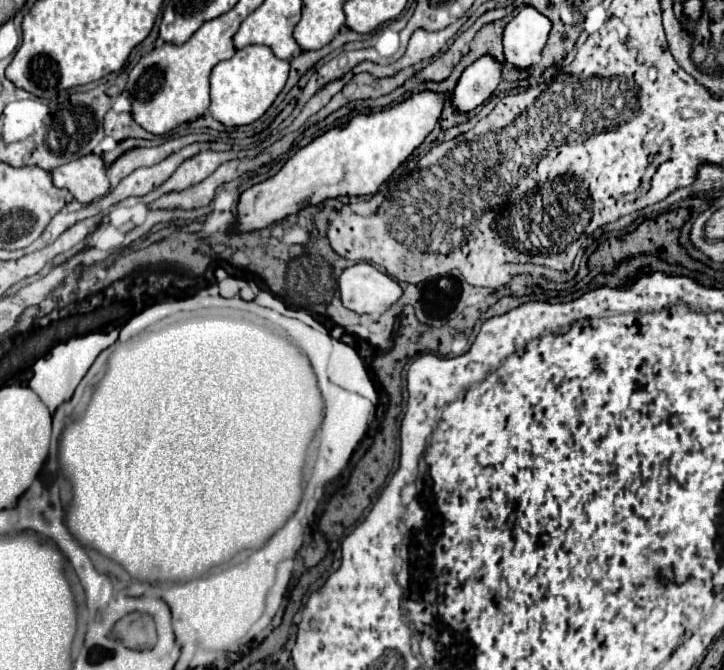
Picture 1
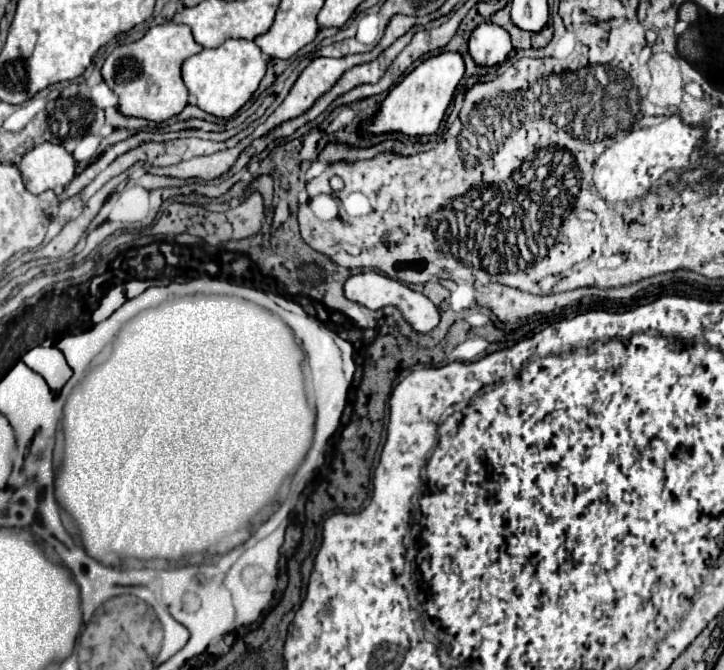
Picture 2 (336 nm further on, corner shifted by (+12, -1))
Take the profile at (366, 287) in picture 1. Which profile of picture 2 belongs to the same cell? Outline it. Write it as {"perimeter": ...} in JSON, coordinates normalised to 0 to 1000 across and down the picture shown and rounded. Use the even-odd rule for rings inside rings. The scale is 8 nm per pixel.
{"perimeter":[[[508,404],[508,407],[497,407],[497,410],[486,410],[481,419],[478,419],[478,428],[475,428],[475,437],[483,449],[492,449],[492,452],[500,452],[500,455],[544,455],[555,464],[558,476],[569,485],[569,491],[580,500],[588,500],[594,497],[605,482],[608,482],[608,467],[602,461],[602,455],[586,443],[583,437],[575,437],[569,434],[566,428],[561,428],[558,422],[547,419],[547,416],[539,416],[528,407],[519,407],[519,404]]]}

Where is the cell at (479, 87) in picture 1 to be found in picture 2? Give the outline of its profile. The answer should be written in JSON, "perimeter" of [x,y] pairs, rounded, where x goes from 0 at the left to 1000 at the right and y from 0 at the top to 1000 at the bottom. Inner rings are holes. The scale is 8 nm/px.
{"perimeter":[[[663,34],[649,52],[646,73],[660,97],[682,100],[693,94],[707,73],[704,49],[685,34]]]}

